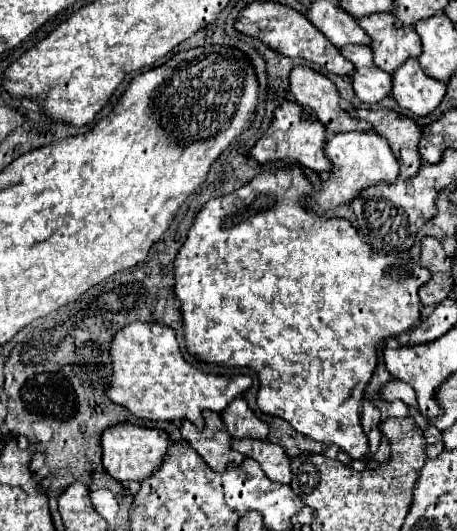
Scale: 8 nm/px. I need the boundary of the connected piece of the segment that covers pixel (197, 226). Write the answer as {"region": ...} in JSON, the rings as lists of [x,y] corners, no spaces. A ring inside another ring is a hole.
{"region":[[[286,166],[276,172],[260,172],[256,174],[248,184],[242,188],[212,198],[204,204],[204,208],[194,216],[194,224],[188,230],[188,236],[182,244],[182,248],[176,254],[174,260],[174,294],[180,300],[182,310],[182,322],[184,322],[184,340],[186,350],[190,356],[194,356],[200,362],[216,364],[224,368],[252,368],[258,374],[260,388],[256,404],[264,414],[278,416],[286,420],[296,432],[310,436],[322,444],[336,444],[340,450],[350,454],[352,458],[364,458],[368,454],[368,438],[360,424],[360,408],[362,408],[362,394],[364,386],[370,382],[372,372],[376,368],[376,356],[382,344],[390,340],[390,336],[398,336],[412,328],[420,320],[420,300],[418,300],[418,288],[430,280],[430,270],[422,268],[418,262],[418,248],[410,248],[400,254],[384,256],[378,254],[366,244],[356,228],[342,218],[318,218],[308,214],[300,198],[312,190],[312,184],[306,180],[302,170],[298,166]]]}

